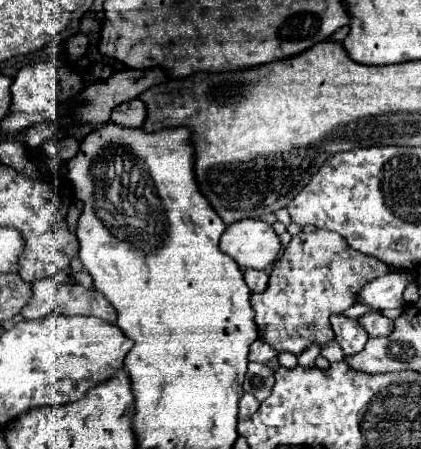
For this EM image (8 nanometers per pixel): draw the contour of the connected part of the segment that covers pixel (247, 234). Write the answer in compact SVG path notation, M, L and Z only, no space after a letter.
M246 219L246 221L236 221L226 229L226 233L222 233L220 249L228 257L232 257L240 269L268 269L278 259L280 239L268 223L262 223L258 219Z

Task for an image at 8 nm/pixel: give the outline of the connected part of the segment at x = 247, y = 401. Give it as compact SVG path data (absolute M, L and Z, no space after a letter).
M246 393L246 395L240 399L240 413L238 413L238 417L240 417L240 419L252 417L252 415L258 411L258 407L260 407L260 403L258 403L252 395Z

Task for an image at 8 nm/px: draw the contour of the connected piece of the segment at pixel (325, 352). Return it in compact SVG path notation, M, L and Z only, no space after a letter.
M336 341L326 343L326 345L322 347L322 353L320 353L320 355L322 355L322 357L326 357L330 363L334 363L334 361L342 361L342 357L344 357L342 347L340 347Z

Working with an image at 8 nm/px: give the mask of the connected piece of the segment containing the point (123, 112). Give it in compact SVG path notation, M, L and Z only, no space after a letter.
M140 99L134 101L126 101L122 105L118 105L116 109L112 109L112 123L122 125L122 127L138 127L144 121L144 103Z

